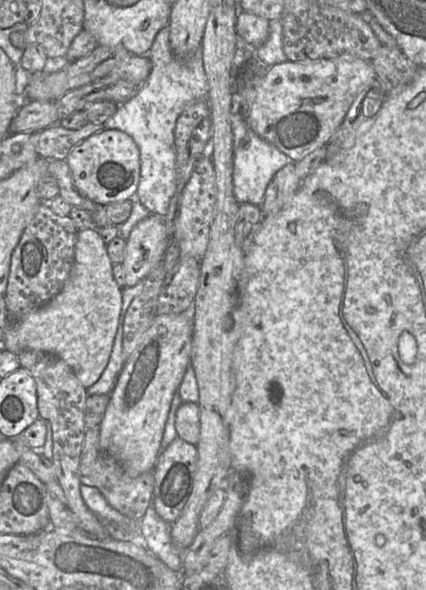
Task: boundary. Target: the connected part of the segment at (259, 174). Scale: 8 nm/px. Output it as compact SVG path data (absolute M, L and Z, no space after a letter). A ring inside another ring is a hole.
M237 104L232 113L232 132L233 132L233 187L234 196L241 204L249 202L261 205L268 185L271 183L275 174L291 159L281 152L277 147L268 143L246 124L242 113L237 109Z

